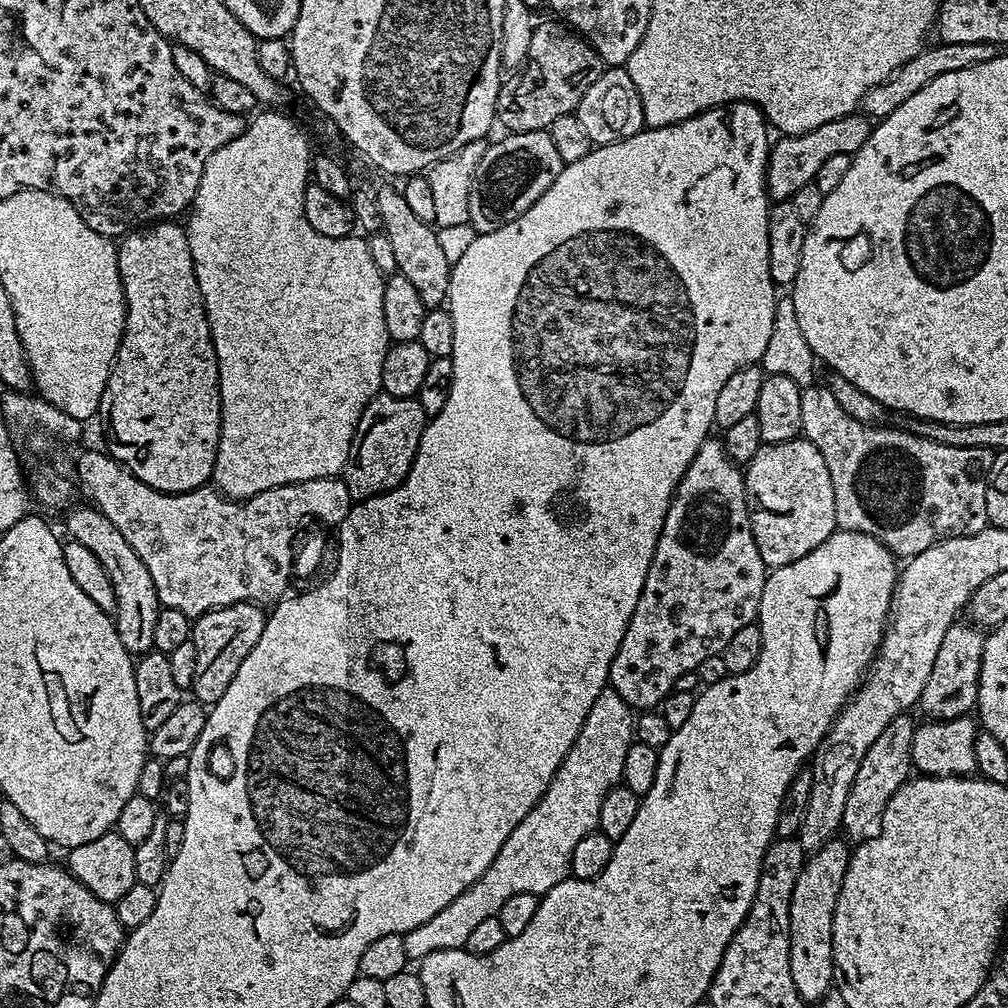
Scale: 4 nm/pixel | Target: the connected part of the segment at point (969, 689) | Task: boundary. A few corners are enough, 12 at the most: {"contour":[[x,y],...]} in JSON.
{"contour":[[957,622],[919,711],[953,720],[976,707],[985,633]]}

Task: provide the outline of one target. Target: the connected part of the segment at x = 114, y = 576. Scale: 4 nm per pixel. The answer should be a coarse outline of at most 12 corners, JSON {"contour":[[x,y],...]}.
{"contour":[[95,506],[68,536],[102,562],[114,623],[139,658],[155,649],[162,607],[146,562]]}

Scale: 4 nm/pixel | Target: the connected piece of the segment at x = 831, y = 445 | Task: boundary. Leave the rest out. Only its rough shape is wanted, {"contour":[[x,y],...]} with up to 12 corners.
{"contour":[[802,391],[836,523],[911,558],[978,534],[991,448]]}

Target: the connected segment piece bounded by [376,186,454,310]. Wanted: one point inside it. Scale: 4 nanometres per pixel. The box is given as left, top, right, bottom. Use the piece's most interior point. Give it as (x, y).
(419, 255)

